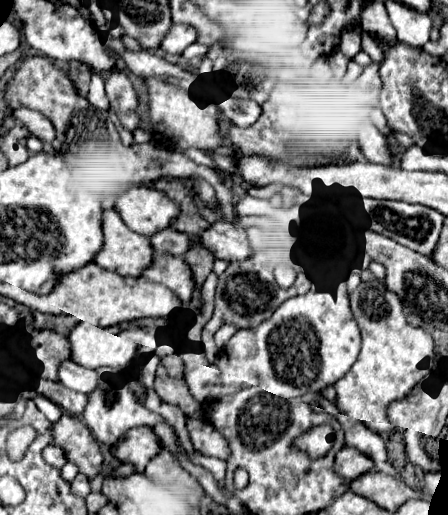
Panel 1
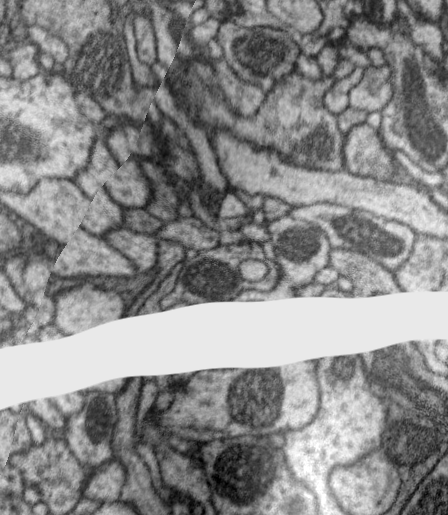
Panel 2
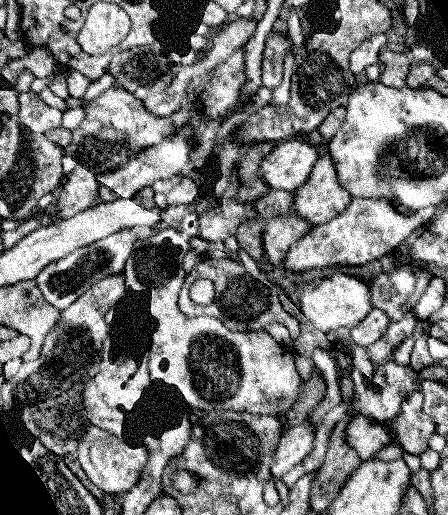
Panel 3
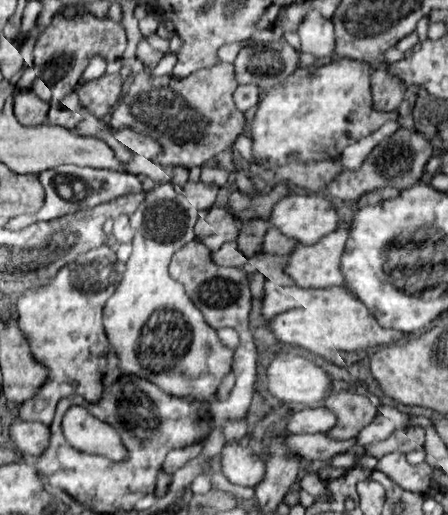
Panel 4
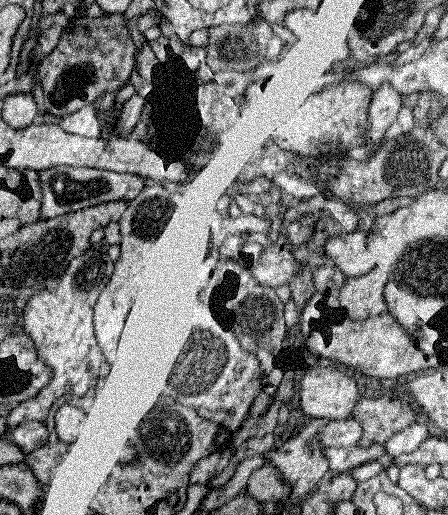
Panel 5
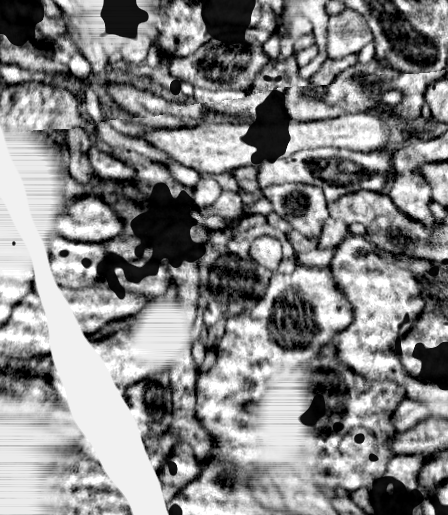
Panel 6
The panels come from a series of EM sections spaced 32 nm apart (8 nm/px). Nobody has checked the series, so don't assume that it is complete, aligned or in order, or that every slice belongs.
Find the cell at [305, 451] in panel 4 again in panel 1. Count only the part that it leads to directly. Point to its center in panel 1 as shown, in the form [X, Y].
[74, 403]

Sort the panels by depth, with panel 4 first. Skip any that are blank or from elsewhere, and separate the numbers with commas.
4, 5, 1, 3, 2, 6

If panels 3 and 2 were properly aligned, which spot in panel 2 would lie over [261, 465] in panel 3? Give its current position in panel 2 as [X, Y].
[216, 488]

